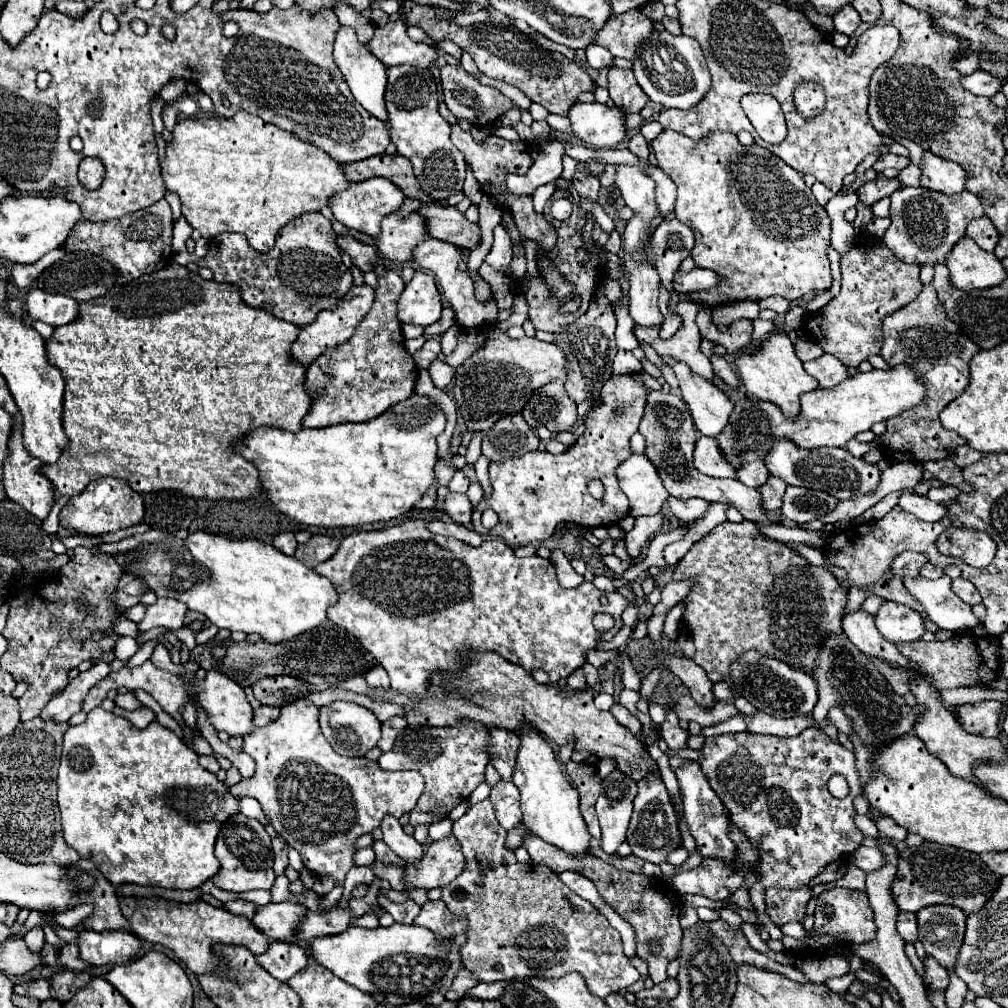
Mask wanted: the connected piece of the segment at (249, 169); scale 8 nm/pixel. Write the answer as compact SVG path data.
M239 111L229 119L179 119L173 129L171 141L165 147L161 177L167 191L175 193L181 199L183 217L205 239L225 231L241 233L259 253L269 253L269 249L273 249L275 235L287 221L307 211L319 211L321 207L329 205L329 197L333 193L349 187L345 175L341 173L341 163L325 157L321 149L313 149L313 145L305 145L303 141L297 141L297 137L245 111Z

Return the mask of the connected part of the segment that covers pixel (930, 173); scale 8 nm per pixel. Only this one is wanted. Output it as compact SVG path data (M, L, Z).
M923 151L923 167L921 167L921 185L941 191L945 195L953 195L965 189L965 173L961 165L937 157L929 151Z

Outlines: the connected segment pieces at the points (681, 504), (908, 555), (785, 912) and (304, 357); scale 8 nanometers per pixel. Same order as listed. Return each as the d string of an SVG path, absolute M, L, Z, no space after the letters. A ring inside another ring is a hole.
M669 497L667 503L669 503L671 513L673 513L679 521L685 521L685 523L691 523L691 521L697 521L699 517L703 517L703 515L705 515L705 509L709 507L709 503L707 503L707 501L701 501L701 499L681 501L681 499L677 499L677 497Z
M905 551L893 561L893 575L899 577L917 577L921 563L927 563L927 557L923 553Z
M801 887L797 891L767 889L765 893L767 915L777 927L783 927L785 923L791 923L791 921L801 921L805 917L809 899L811 899L809 887Z
M361 285L361 287L351 287L349 293L345 293L345 297L329 309L319 311L317 319L305 327L301 327L301 333L297 337L297 341L291 345L291 359L301 363L301 365L311 365L323 351L333 349L345 341L349 341L349 337L353 335L353 329L359 325L361 317L365 317L369 305L373 305L373 287L369 285Z

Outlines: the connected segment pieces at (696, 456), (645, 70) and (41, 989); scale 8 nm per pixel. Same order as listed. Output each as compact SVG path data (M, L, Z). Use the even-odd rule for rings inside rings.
M699 437L693 451L693 465L697 465L697 469L709 477L735 477L735 469L725 463L725 459L721 457L721 449L713 437Z
M653 29L653 33L641 41L633 59L633 73L647 97L667 109L689 109L697 105L697 101L701 101L701 97L709 91L709 69L699 43L693 37L685 37L683 33L671 35L667 29Z
M35 979L29 983L19 983L13 987L13 993L17 995L27 995L27 997L37 997L41 1001L51 997L51 987L47 983L47 979Z

